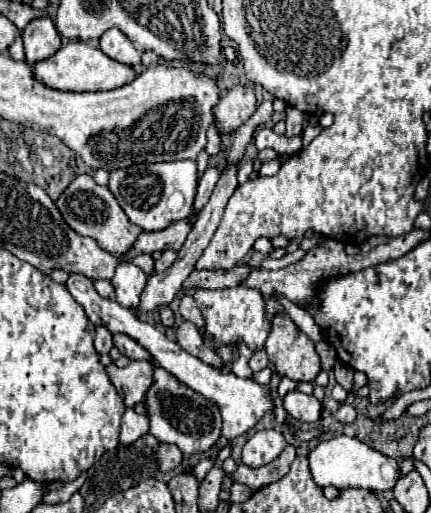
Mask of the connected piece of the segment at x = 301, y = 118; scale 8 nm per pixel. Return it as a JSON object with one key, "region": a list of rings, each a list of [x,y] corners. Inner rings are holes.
{"region":[[[287,106],[287,110],[285,110],[285,122],[287,122],[287,136],[291,138],[291,136],[299,136],[301,132],[303,132],[303,122],[305,122],[305,114],[303,112],[299,112],[297,108],[293,108],[293,106]]]}

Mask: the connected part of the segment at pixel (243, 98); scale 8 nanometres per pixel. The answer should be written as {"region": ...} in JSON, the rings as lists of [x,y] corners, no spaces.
{"region":[[[235,86],[225,96],[221,96],[221,100],[217,102],[217,108],[213,108],[213,116],[215,116],[213,124],[223,136],[229,132],[235,132],[245,120],[253,116],[255,110],[257,110],[257,100],[255,100],[253,88]]]}

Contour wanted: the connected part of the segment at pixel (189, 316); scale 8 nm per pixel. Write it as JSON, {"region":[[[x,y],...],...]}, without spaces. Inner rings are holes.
{"region":[[[181,294],[181,300],[179,300],[179,312],[185,320],[193,322],[197,328],[203,326],[203,316],[199,312],[199,308],[195,306],[195,300],[191,294]]]}

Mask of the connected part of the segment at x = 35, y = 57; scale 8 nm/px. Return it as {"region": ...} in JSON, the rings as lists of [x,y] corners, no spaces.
{"region":[[[41,16],[31,20],[23,30],[23,44],[25,44],[25,56],[29,64],[47,60],[61,48],[61,36],[53,24],[51,18]]]}

